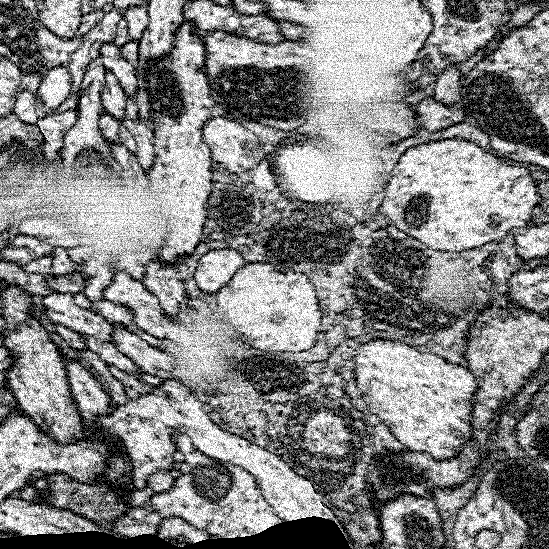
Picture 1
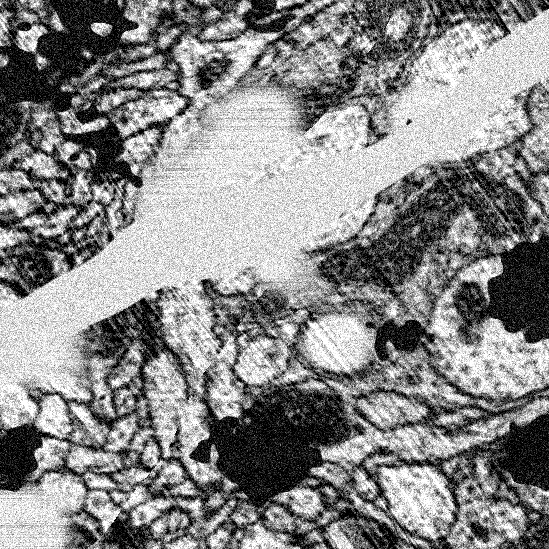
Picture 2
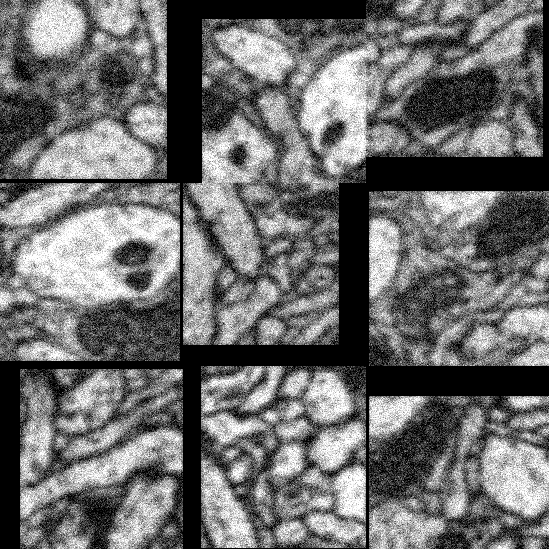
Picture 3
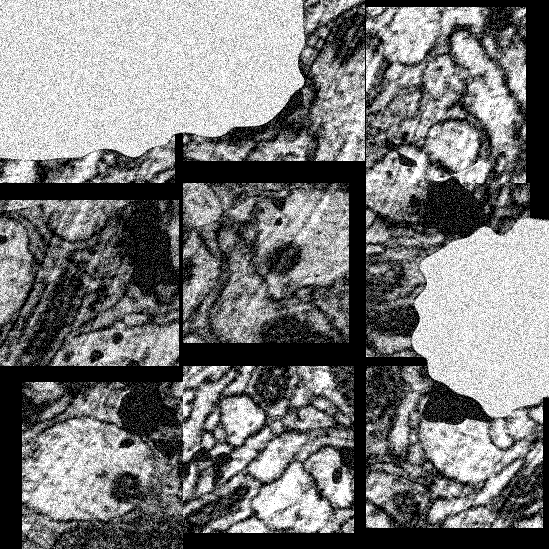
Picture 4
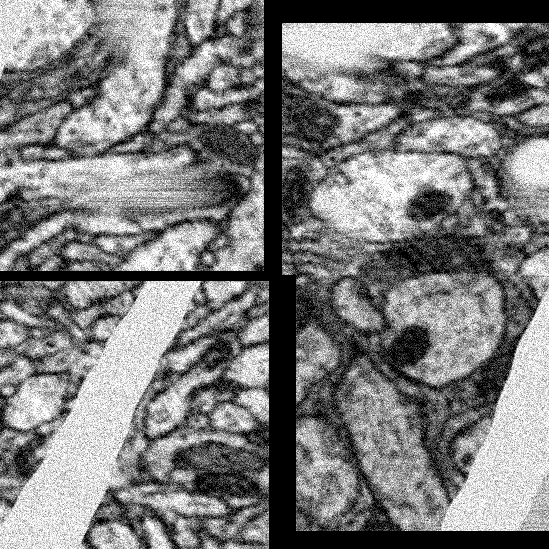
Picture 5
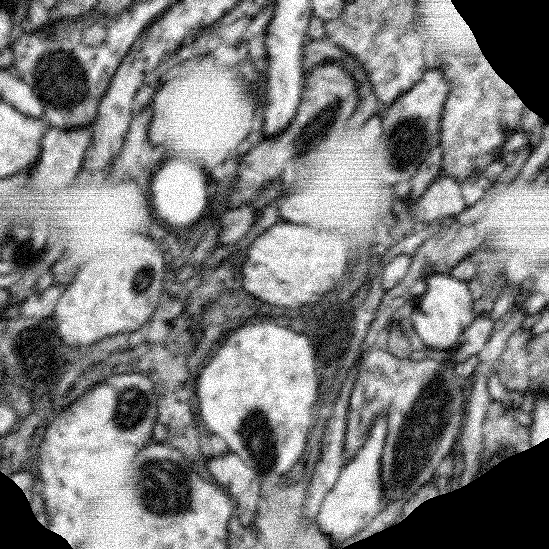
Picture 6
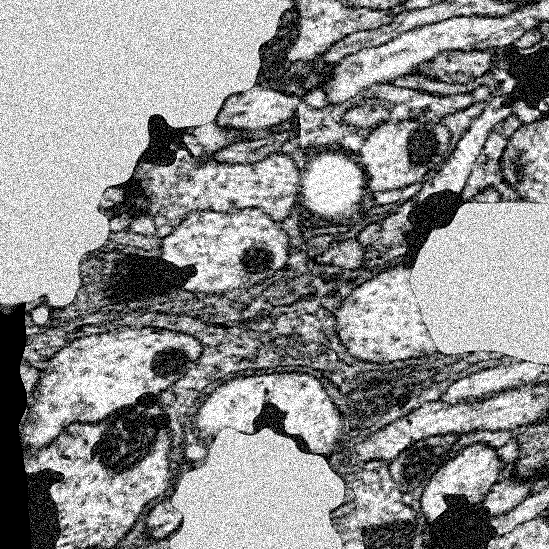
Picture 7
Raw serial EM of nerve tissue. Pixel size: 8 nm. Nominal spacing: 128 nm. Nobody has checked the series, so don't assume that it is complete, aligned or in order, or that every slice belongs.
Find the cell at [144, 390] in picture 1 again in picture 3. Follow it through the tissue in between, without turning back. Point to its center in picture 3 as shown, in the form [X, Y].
[109, 436]

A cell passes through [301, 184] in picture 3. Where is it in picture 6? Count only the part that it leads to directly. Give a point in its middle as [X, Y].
[330, 97]

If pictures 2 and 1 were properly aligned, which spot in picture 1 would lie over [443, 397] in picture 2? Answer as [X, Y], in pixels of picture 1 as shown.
[399, 131]

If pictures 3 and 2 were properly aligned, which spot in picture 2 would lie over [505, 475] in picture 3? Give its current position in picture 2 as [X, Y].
[434, 511]

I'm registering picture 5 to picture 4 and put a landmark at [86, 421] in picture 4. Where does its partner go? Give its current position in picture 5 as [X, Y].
[381, 154]

